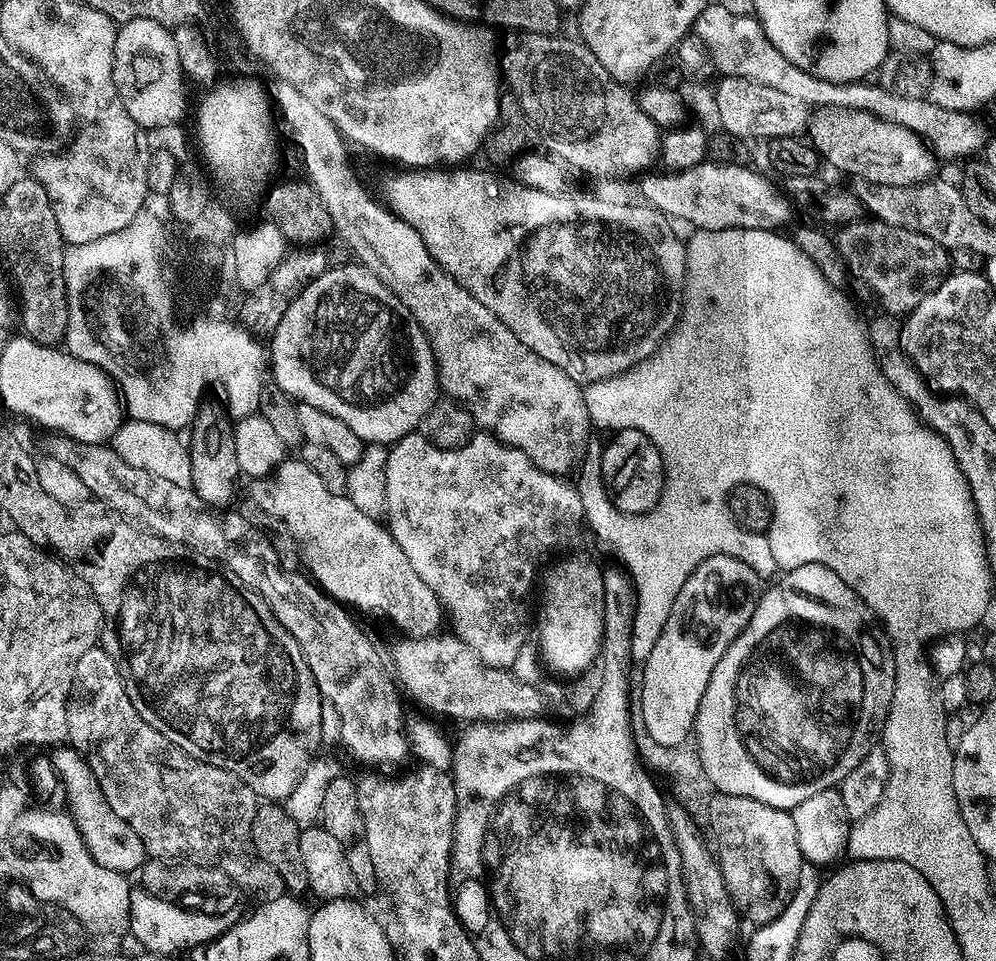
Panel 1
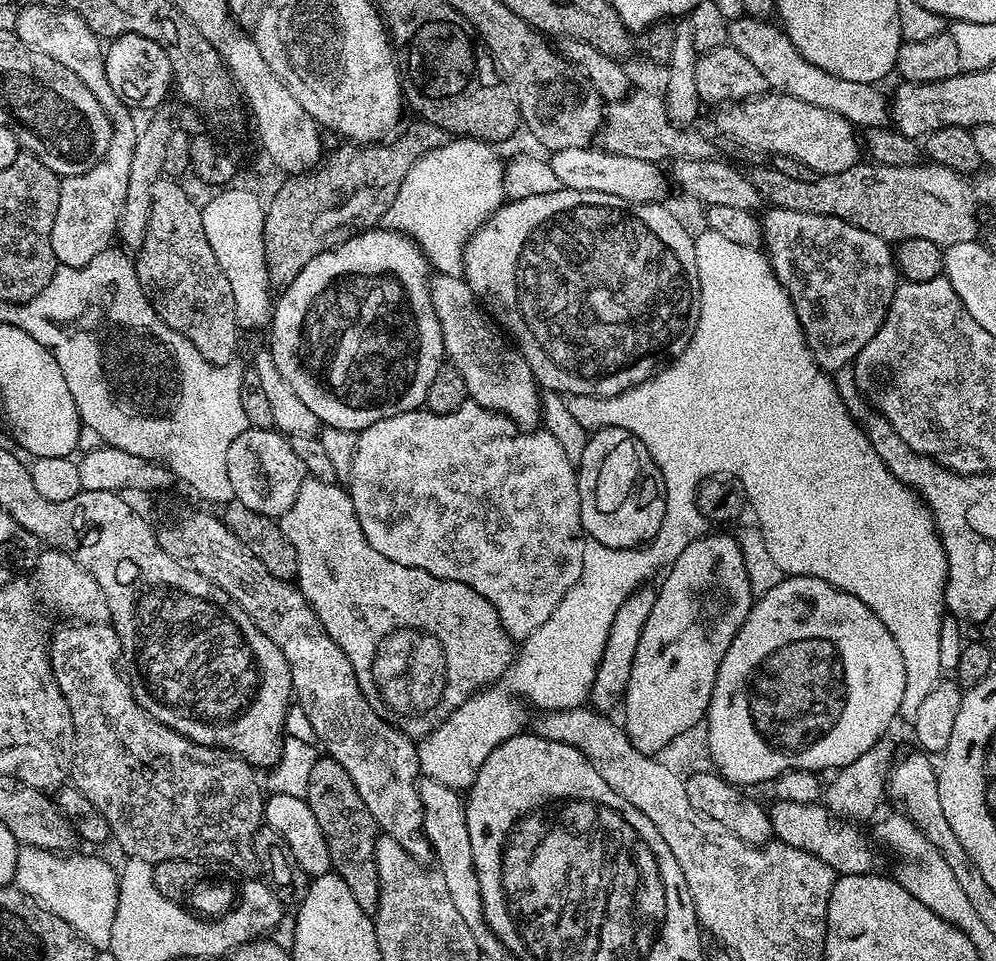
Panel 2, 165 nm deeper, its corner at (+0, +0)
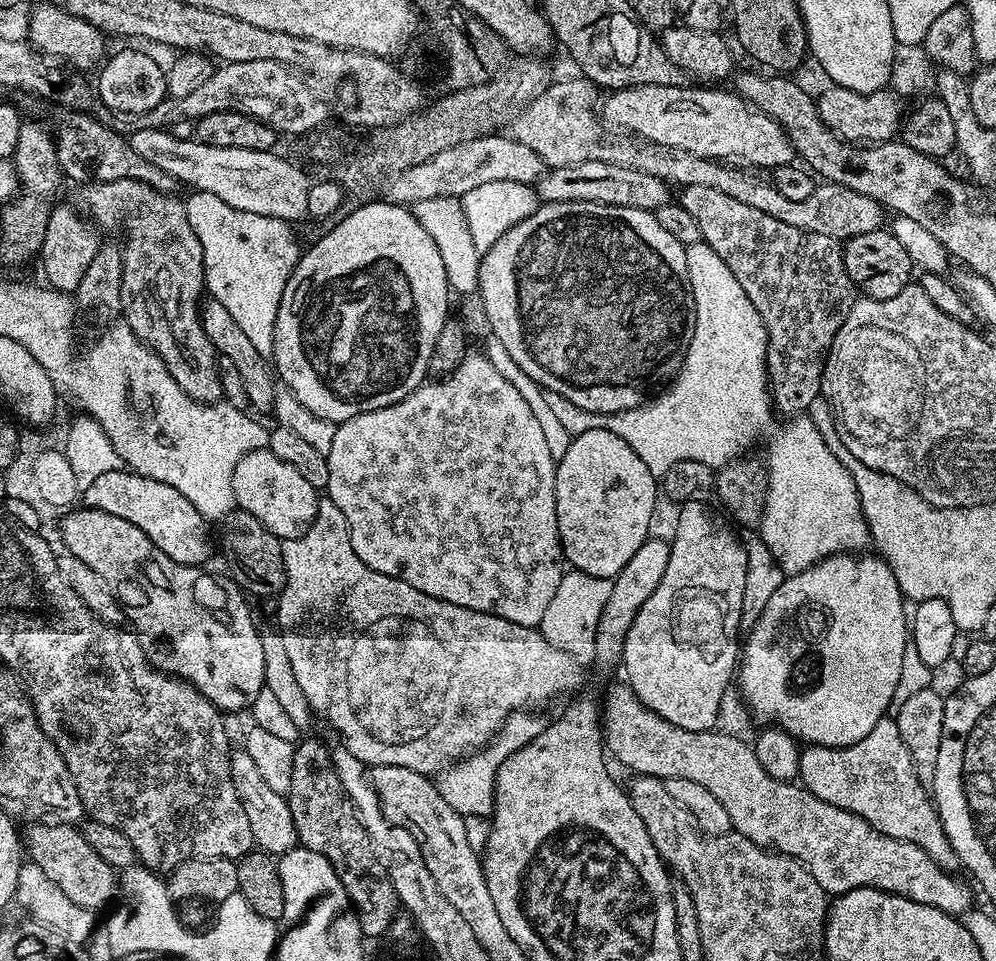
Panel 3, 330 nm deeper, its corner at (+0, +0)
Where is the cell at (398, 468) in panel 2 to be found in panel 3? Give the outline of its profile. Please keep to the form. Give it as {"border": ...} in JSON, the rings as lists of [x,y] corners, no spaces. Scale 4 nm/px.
{"border":[[[469,354],[447,376],[432,383],[436,384],[420,384],[397,404],[363,412],[336,424],[334,442],[326,454],[330,466],[327,499],[332,500],[338,510],[342,510],[346,526],[350,530],[354,554],[358,554],[358,558],[362,558],[362,562],[366,562],[370,570],[392,576],[395,580],[414,586],[414,590],[422,590],[422,594],[430,594],[456,606],[466,606],[479,612],[492,612],[498,618],[506,618],[511,624],[536,628],[542,622],[542,614],[546,614],[546,606],[550,606],[554,590],[558,590],[558,582],[565,574],[565,569],[560,568],[562,553],[558,534],[558,510],[554,498],[557,457],[554,452],[552,456],[548,436],[544,433],[539,418],[532,413],[527,398],[486,357]]]}

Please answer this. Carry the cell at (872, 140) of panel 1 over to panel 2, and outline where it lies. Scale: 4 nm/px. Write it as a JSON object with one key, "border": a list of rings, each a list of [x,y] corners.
{"border":[[[765,94],[729,103],[717,112],[720,112],[716,116],[717,130],[734,143],[752,152],[789,156],[809,173],[829,176],[861,163],[862,144],[856,141],[857,129],[837,112],[822,110],[822,106],[802,102],[793,96]]]}

